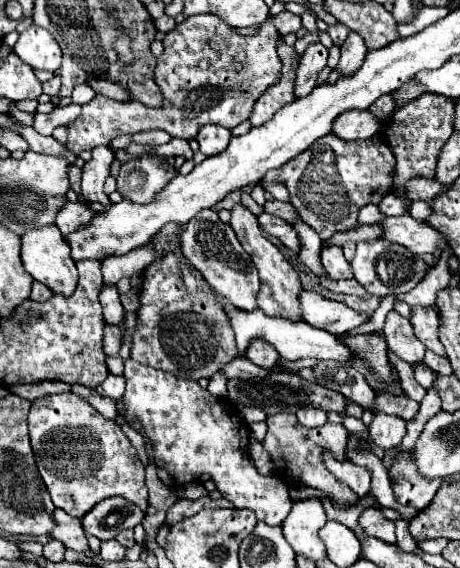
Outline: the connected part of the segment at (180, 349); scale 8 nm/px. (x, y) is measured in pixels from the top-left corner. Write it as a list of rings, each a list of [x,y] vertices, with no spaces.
[[[173,251],[167,253],[165,257],[153,261],[145,273],[143,273],[143,285],[139,291],[139,311],[137,311],[137,325],[135,331],[131,335],[131,359],[151,365],[155,369],[163,369],[173,373],[175,377],[181,379],[191,379],[191,381],[199,381],[201,377],[209,379],[213,373],[221,371],[225,363],[229,363],[231,359],[235,359],[237,347],[233,341],[233,329],[229,329],[229,319],[225,317],[225,311],[221,309],[221,305],[217,305],[217,299],[213,297],[213,293],[207,289],[207,285],[201,285],[201,291],[197,293],[189,293],[185,289],[183,277],[181,277],[181,265],[187,263],[191,273],[197,277],[197,281],[203,281],[201,271],[197,271],[185,257],[181,257],[181,253]]]

